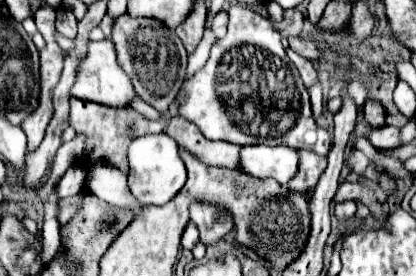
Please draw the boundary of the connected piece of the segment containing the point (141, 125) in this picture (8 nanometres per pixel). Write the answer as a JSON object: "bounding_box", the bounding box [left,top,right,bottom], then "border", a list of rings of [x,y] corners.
{"bounding_box":[70,98,168,174],"border":[[[70,98],[70,126],[78,132],[78,134],[86,134],[86,150],[84,150],[84,162],[90,160],[104,160],[112,166],[116,166],[118,170],[122,170],[124,174],[128,174],[128,146],[134,138],[144,136],[144,134],[158,134],[164,132],[168,124],[168,118],[162,116],[156,122],[148,122],[142,114],[138,114],[134,108],[128,110],[116,110],[116,108],[108,108],[108,106],[100,106],[96,102],[88,102],[88,100],[80,100],[80,98]]]}

